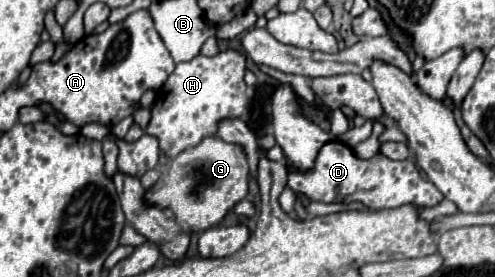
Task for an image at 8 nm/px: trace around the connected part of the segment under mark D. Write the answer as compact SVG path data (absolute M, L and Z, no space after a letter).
M330 141L322 147L316 165L300 173L296 167L288 167L288 187L294 193L302 193L310 197L312 201L324 201L324 203L350 203L350 201L362 201L368 209L394 209L402 205L414 205L414 207L434 207L438 205L444 195L428 181L424 175L420 175L420 169L412 159L406 161L392 161L384 155L372 157L368 161L358 159L350 147Z

